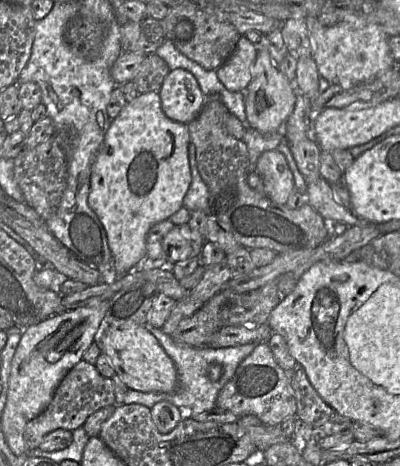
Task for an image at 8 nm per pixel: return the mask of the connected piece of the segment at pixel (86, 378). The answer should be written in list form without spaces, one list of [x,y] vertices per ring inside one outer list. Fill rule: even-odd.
[[[81,360],[62,379],[48,407],[27,423],[24,431],[27,448],[39,448],[43,438],[57,429],[73,431],[82,427],[91,414],[101,408],[115,404],[112,379],[102,376],[95,365]]]

